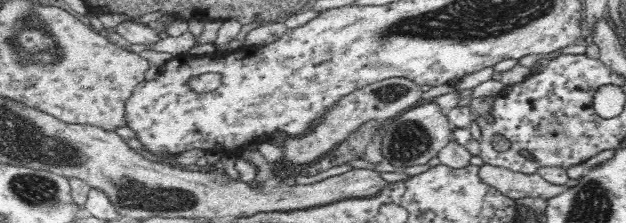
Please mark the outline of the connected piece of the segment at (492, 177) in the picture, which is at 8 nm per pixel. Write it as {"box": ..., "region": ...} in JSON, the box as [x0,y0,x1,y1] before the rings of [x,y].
{"box":[477,163,567,202],"region":[[[487,163],[479,166],[477,175],[483,183],[499,189],[515,201],[524,202],[529,198],[549,200],[567,189],[567,186],[547,182],[538,172],[523,174]]]}

